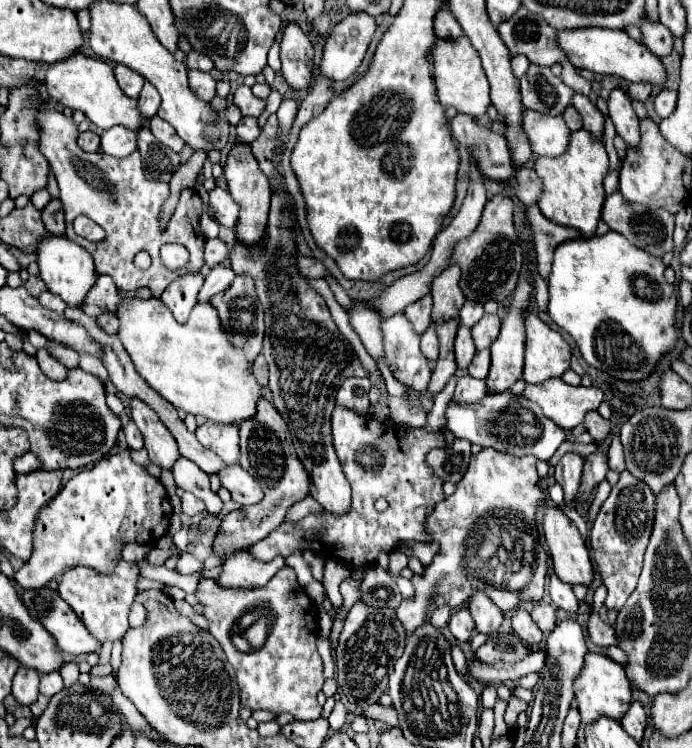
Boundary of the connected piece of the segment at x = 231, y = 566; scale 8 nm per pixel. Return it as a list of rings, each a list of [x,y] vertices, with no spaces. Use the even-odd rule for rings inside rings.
[[[236,551],[232,553],[224,565],[222,565],[222,573],[214,579],[220,587],[258,587],[268,583],[268,579],[272,579],[272,575],[282,569],[284,557],[276,557],[268,563],[260,563],[258,559],[252,559],[250,551]]]

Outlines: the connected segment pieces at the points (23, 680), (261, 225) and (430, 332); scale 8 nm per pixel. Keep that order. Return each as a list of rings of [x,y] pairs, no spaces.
[[[18,667],[18,673],[12,683],[12,695],[16,703],[26,707],[32,705],[38,699],[38,681],[40,681],[40,675],[34,669]]]
[[[236,143],[224,163],[224,175],[228,181],[228,191],[234,197],[234,201],[240,205],[240,221],[236,225],[236,237],[242,239],[248,247],[260,243],[266,233],[266,221],[268,221],[268,207],[270,207],[270,183],[266,175],[260,171],[256,157],[252,155],[252,149],[248,143]]]
[[[430,325],[426,329],[426,333],[422,335],[422,351],[430,363],[434,363],[438,359],[438,337],[434,331],[434,325]]]

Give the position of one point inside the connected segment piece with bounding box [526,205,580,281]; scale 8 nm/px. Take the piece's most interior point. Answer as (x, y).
(547, 236)

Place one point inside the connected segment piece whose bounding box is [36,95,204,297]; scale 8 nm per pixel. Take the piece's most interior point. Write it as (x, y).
(114, 193)

